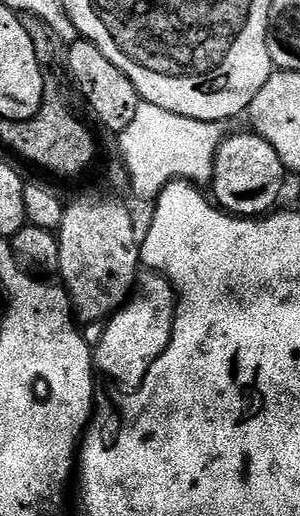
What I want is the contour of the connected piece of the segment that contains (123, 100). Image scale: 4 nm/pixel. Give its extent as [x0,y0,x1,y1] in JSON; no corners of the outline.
[65,39,140,135]

